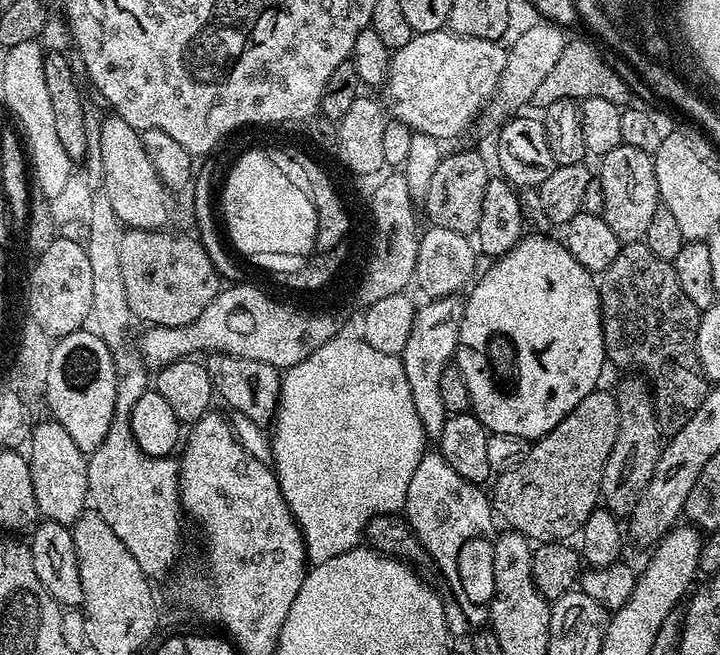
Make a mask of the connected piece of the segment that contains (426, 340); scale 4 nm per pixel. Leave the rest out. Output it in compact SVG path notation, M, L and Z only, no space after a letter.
M438 296L429 299L428 304L420 304L416 309L414 326L410 326L410 338L399 358L406 370L406 382L410 382L410 395L414 398L414 410L422 418L425 437L438 438L442 426L449 418L449 412L442 406L442 374L449 371L456 354L456 342L460 333L460 323L464 317L465 297Z

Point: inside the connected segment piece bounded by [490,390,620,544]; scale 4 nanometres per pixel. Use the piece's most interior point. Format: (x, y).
(547, 497)

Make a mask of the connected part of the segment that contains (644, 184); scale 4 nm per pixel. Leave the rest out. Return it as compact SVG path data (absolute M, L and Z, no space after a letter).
M619 144L601 157L598 177L603 192L603 208L600 215L622 244L643 241L650 220L660 206L657 178L652 156L632 145Z

